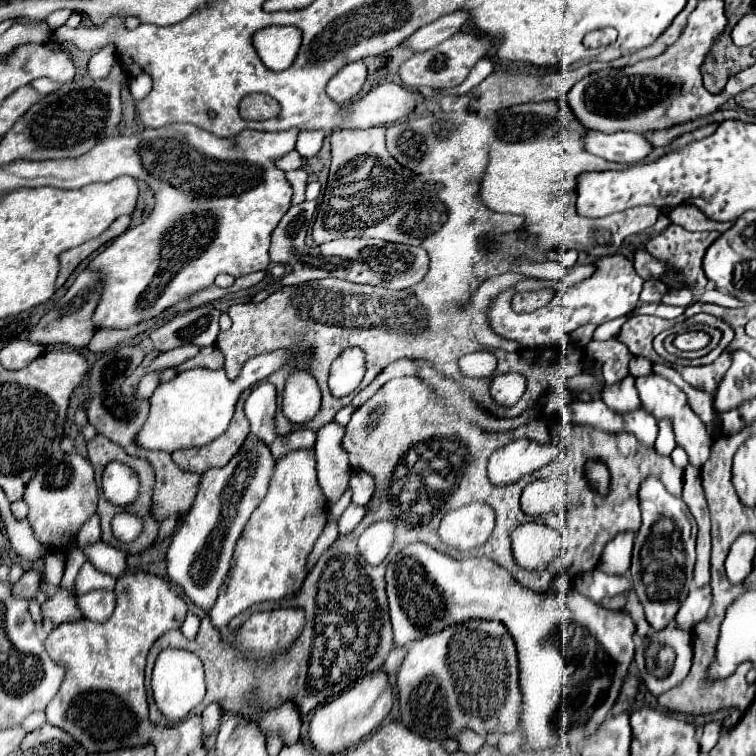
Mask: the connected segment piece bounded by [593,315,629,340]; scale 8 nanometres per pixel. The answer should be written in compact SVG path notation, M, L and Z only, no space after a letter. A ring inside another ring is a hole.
M628 315L621 316L621 318L615 318L615 320L611 320L611 322L605 322L605 324L601 324L597 330L595 330L595 334L593 334L593 338L597 338L597 340L607 340L607 338L615 338L617 334L619 334L619 330L621 330L621 326L625 324L629 320Z

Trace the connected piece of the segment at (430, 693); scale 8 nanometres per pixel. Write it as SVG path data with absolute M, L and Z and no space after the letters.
M469 620L413 642L397 672L397 688L403 724L433 740L455 738L461 730L507 734L521 718L517 652L499 622Z

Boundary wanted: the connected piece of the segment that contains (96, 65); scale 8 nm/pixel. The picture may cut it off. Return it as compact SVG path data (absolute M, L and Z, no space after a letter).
M107 46L107 48L101 48L101 50L89 60L89 68L87 68L89 74L85 74L85 76L87 76L87 78L93 78L93 80L97 80L97 78L107 78L115 62L117 62L117 58L115 58L115 48L109 48L109 46Z

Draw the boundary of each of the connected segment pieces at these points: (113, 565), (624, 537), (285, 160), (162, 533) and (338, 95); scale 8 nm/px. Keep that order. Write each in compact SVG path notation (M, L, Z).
M97 542L97 544L89 546L85 550L85 556L97 570L111 574L115 578L119 578L127 568L127 562L125 562L127 554L123 550L117 550L113 546L105 544L105 542Z
M633 532L617 534L601 552L597 568L605 574L623 576L631 566L631 550L633 550Z
M291 150L289 154L277 158L275 164L277 164L277 168L281 168L283 172L289 172L289 170L297 170L297 168L301 168L301 166L303 166L303 160L301 160L301 156L299 156L297 150Z
M171 516L171 518L165 518L161 524L159 524L159 536L157 536L157 540L163 540L163 538L167 538L173 530L175 530L175 526L177 526L177 516Z
M351 62L345 68L341 68L327 84L327 94L331 100L335 100L337 104L347 104L353 96L357 96L357 92L361 90L363 82L367 78L367 68L365 64L359 62Z

